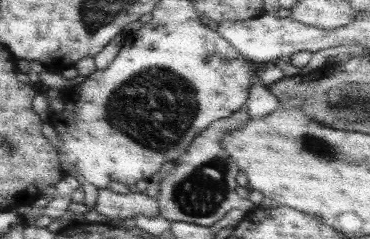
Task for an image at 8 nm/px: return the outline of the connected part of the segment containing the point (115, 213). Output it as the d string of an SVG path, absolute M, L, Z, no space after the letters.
M105 188L97 189L94 210L107 220L128 220L131 217L144 216L158 218L157 202L141 192L116 194Z

